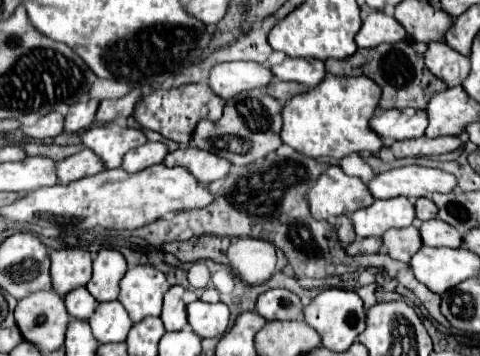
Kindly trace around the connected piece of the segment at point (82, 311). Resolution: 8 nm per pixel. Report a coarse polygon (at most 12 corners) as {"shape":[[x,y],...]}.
{"shape":[[86,287],[70,291],[64,303],[72,317],[90,319],[98,301]]}

